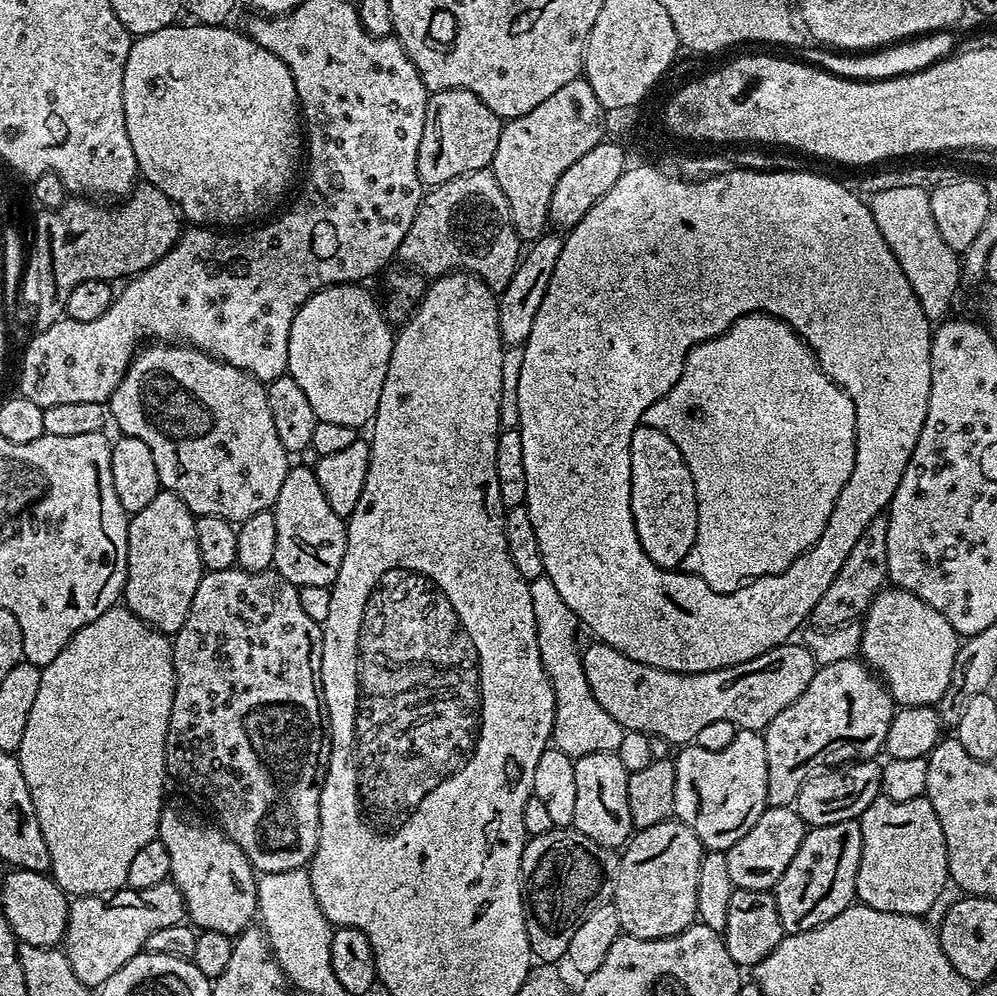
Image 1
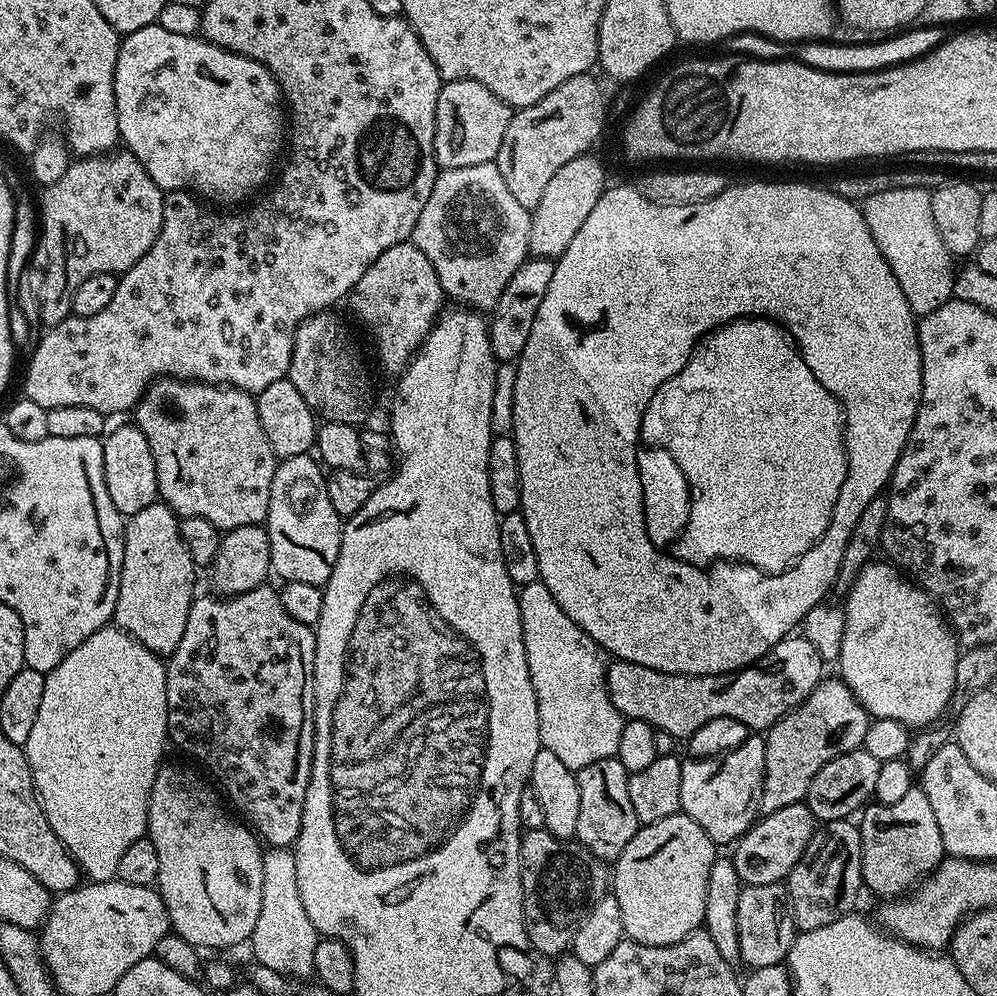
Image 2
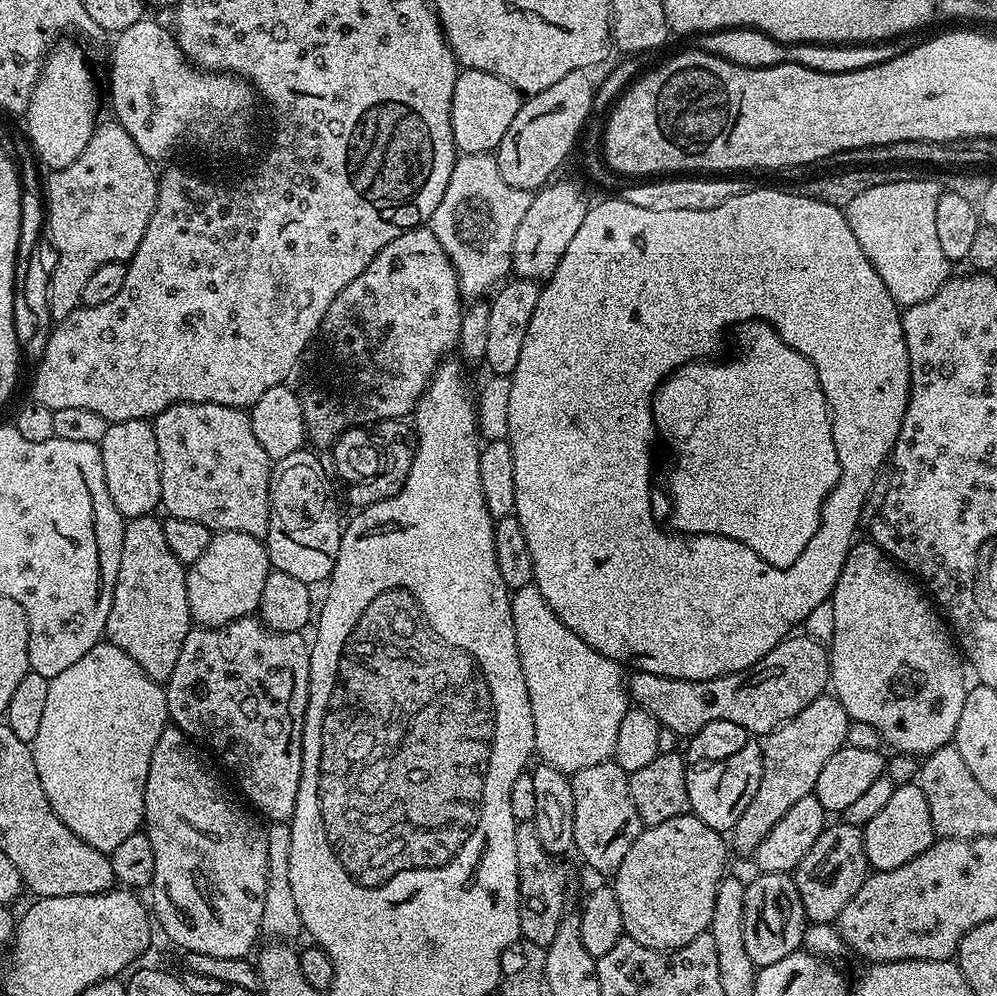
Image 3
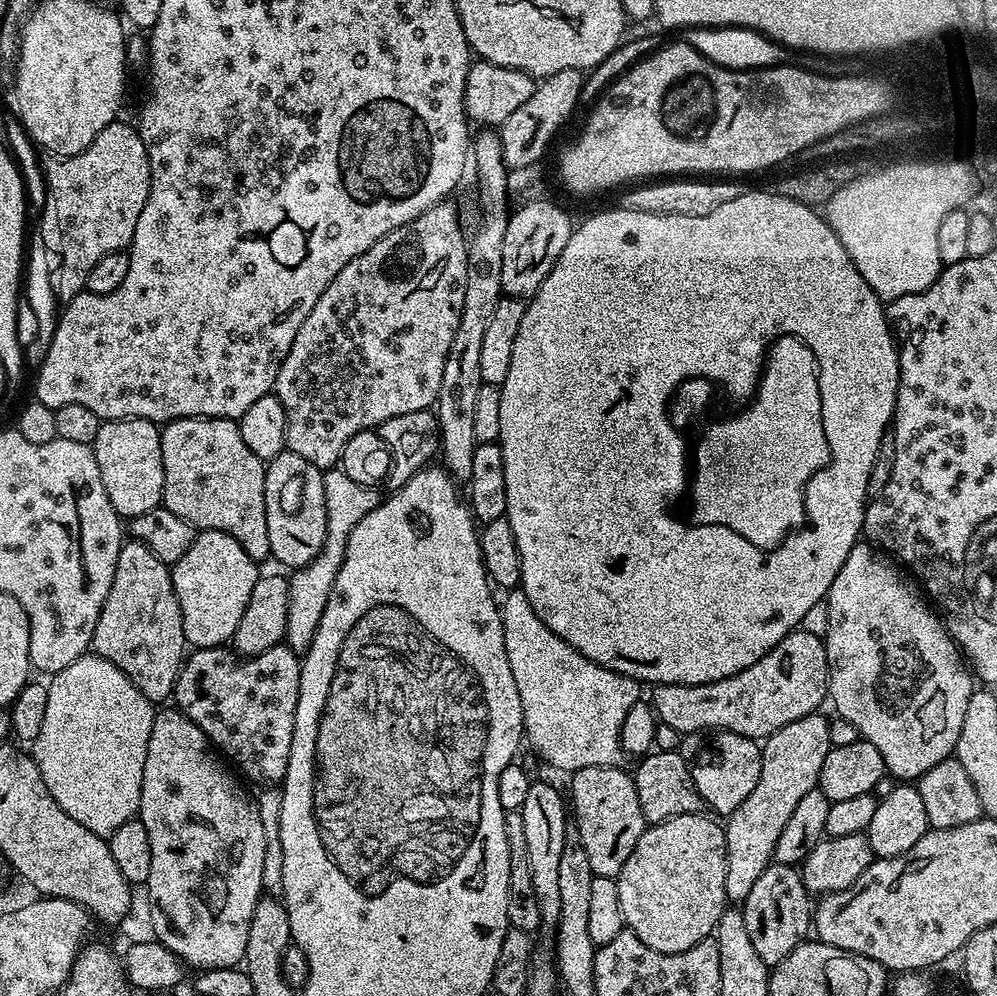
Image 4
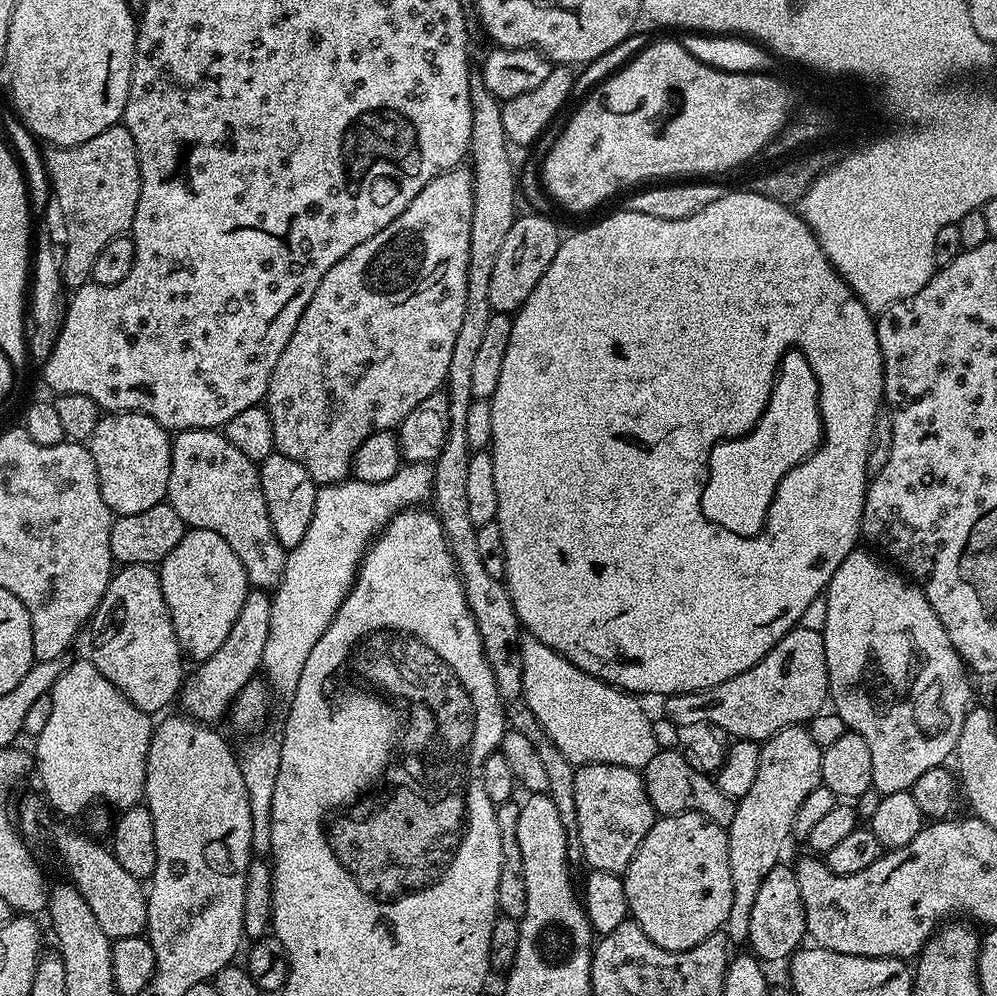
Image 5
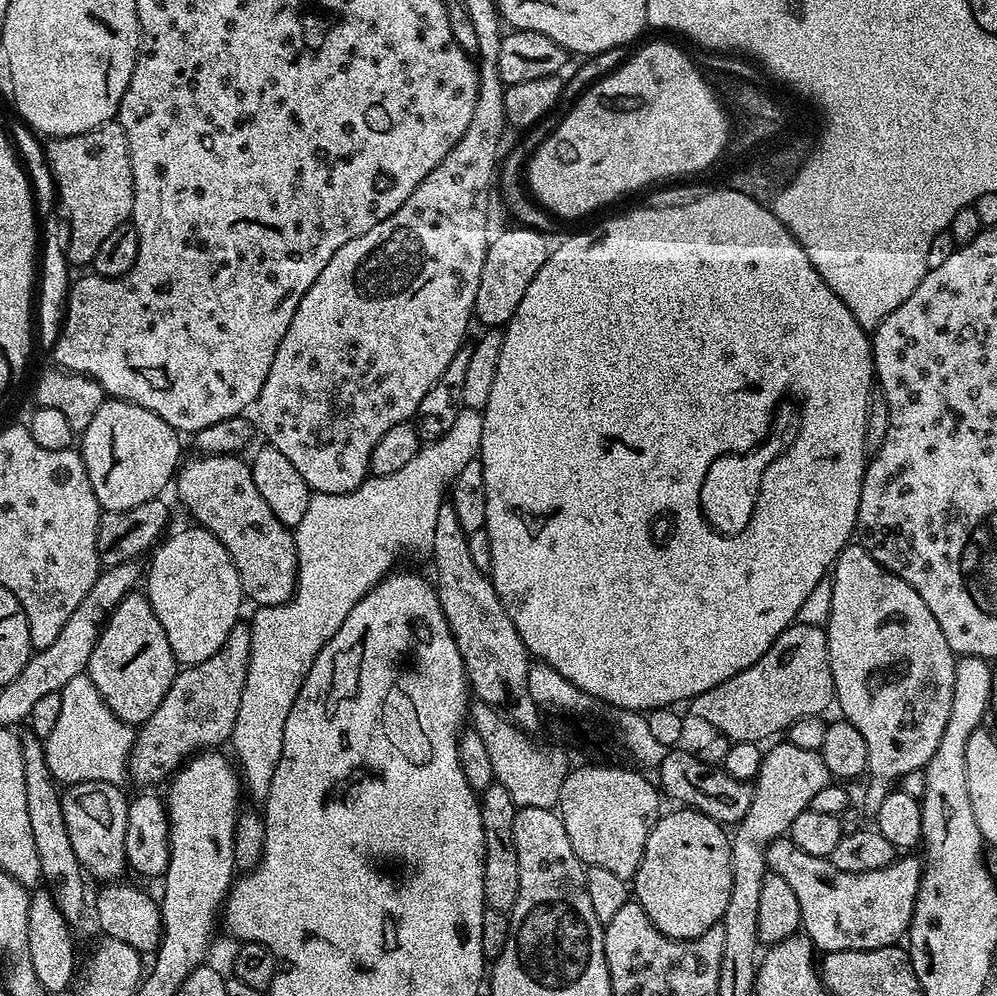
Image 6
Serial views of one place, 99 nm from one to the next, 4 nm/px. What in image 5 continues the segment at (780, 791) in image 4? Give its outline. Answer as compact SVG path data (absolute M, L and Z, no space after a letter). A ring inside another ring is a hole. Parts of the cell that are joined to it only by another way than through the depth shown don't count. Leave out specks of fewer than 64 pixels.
M792 725L776 732L760 749L757 777L750 790L736 805L734 822L727 829L730 854L730 882L734 882L734 902L730 902L730 918L726 925L728 939L733 945L744 944L750 930L750 910L758 899L762 878L774 870L781 859L786 838L791 837L798 806L810 791L821 787L822 750L801 725Z

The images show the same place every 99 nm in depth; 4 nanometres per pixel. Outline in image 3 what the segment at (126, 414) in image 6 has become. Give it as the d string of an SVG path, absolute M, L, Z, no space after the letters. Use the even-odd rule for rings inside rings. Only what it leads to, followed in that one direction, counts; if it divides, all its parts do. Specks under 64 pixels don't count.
M117 420L109 423L102 438L102 470L106 474L106 486L114 506L125 518L151 516L161 507L160 459L158 442L154 442L154 430L148 420Z

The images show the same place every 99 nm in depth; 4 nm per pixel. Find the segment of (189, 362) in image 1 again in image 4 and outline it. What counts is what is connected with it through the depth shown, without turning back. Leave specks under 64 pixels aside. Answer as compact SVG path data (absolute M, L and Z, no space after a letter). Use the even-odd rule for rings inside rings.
M207 416L198 418L178 418L169 420L160 428L162 442L162 470L164 471L163 507L168 508L178 518L190 522L193 528L203 530L213 528L230 534L257 562L271 557L270 530L266 530L266 490L264 489L265 461L250 451L250 446L242 442L240 425L234 420L209 420Z

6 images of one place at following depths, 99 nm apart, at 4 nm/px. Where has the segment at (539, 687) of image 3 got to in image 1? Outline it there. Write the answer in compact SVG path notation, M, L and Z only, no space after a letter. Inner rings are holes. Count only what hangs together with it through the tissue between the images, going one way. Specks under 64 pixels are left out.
M539 576L529 581L529 584L538 630L539 654L555 692L553 745L572 759L592 753L617 753L626 730L599 706L590 690L589 682L586 681L583 655L574 630L580 624L577 616L566 606L558 590L554 590L554 584L548 576Z

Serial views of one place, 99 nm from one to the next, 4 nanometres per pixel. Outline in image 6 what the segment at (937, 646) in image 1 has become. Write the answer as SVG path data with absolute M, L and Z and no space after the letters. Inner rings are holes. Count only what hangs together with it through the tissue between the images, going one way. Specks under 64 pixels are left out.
M850 542L841 549L830 579L832 605L826 631L834 700L837 705L840 703L839 715L866 738L867 775L873 776L873 780L868 784L864 800L874 810L886 798L890 786L911 771L924 769L930 758L934 758L934 750L938 750L938 742L942 742L942 732L950 719L958 657L950 650L942 626L930 614L930 606L918 598L918 590L886 571L862 544Z

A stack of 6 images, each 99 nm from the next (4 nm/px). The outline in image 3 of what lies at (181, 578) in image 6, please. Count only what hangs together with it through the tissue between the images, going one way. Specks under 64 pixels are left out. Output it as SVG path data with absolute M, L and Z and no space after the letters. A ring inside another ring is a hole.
M217 532L198 562L187 569L186 594L193 621L202 628L217 628L259 609L262 586L270 571L268 549L259 536L241 532Z

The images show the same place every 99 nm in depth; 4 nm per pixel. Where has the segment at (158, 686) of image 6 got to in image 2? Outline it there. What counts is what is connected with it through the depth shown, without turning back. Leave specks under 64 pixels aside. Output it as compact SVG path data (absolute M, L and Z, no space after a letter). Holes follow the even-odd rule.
M157 502L146 506L146 510L138 510L138 514L127 517L124 526L122 574L118 582L114 624L161 658L167 658L174 650L178 650L178 641L186 631L186 618L190 614L190 606L198 592L196 589L198 569L192 561L190 550L186 550L186 542L180 533L180 521L181 517L177 516L169 504Z

